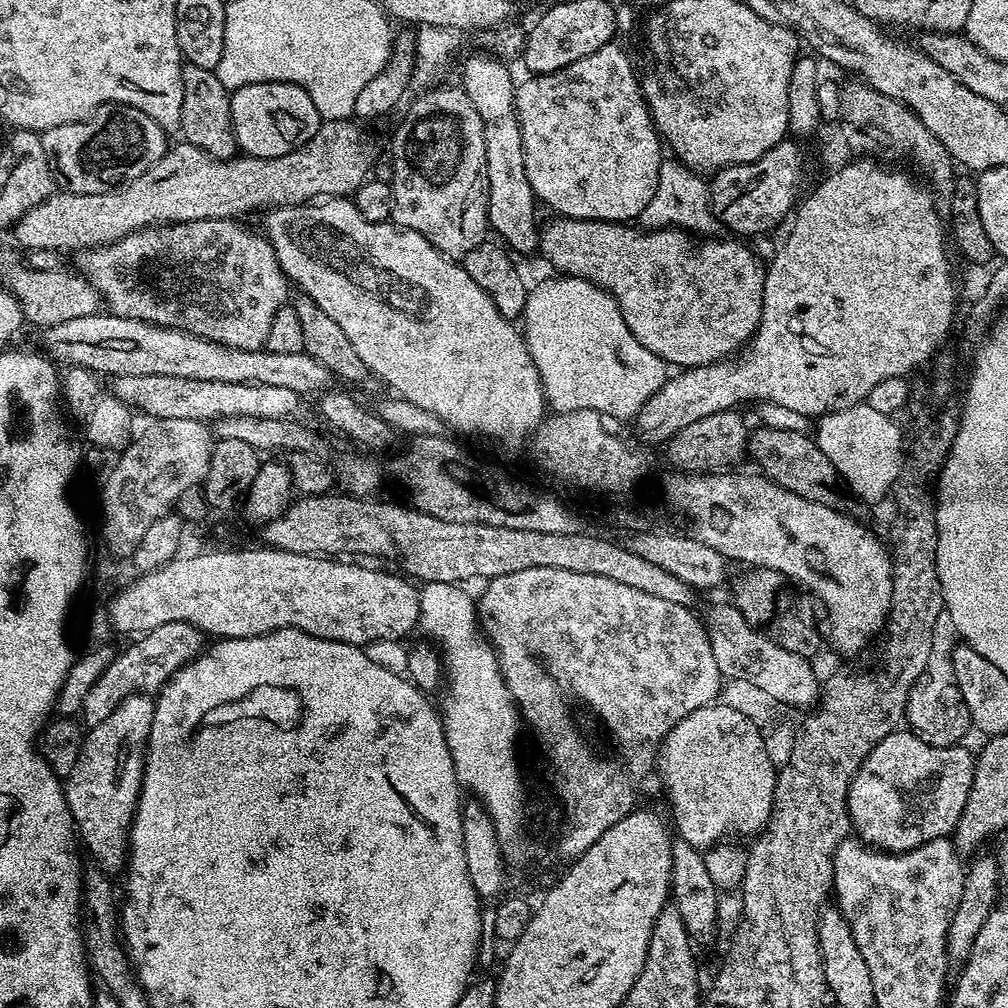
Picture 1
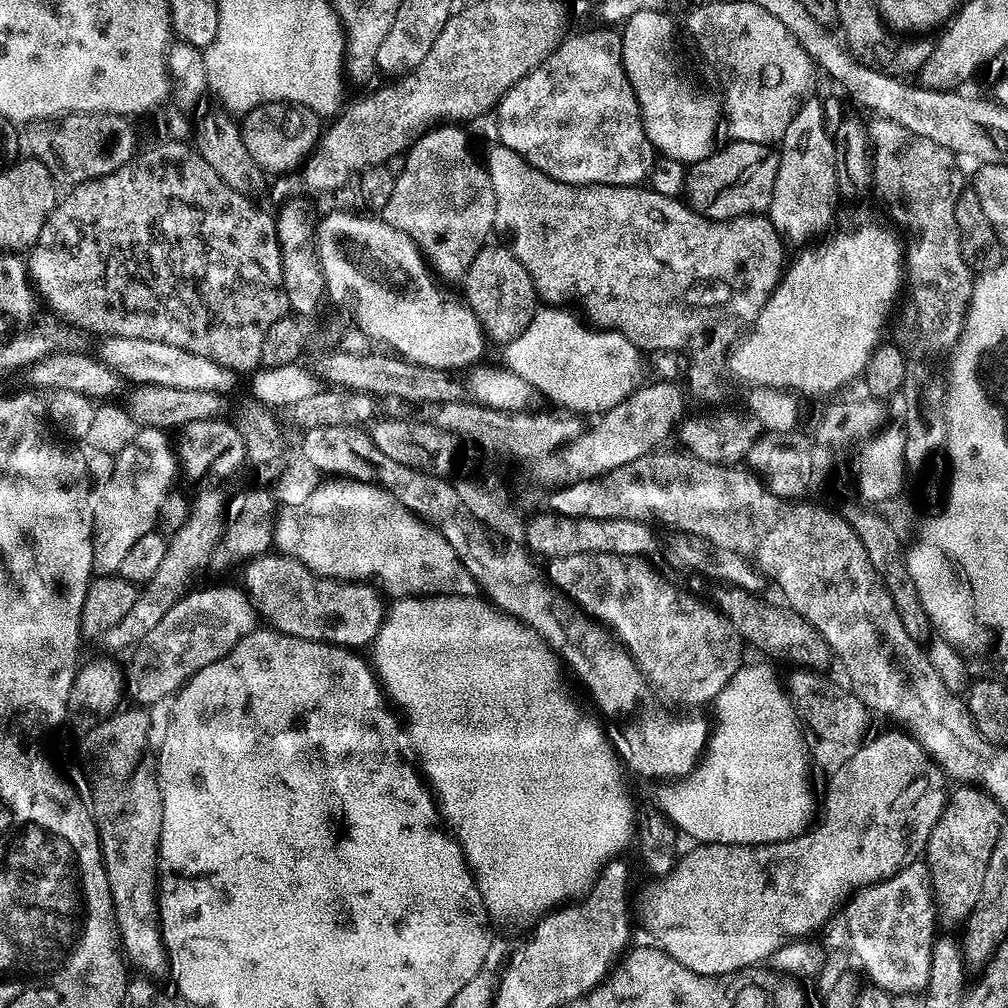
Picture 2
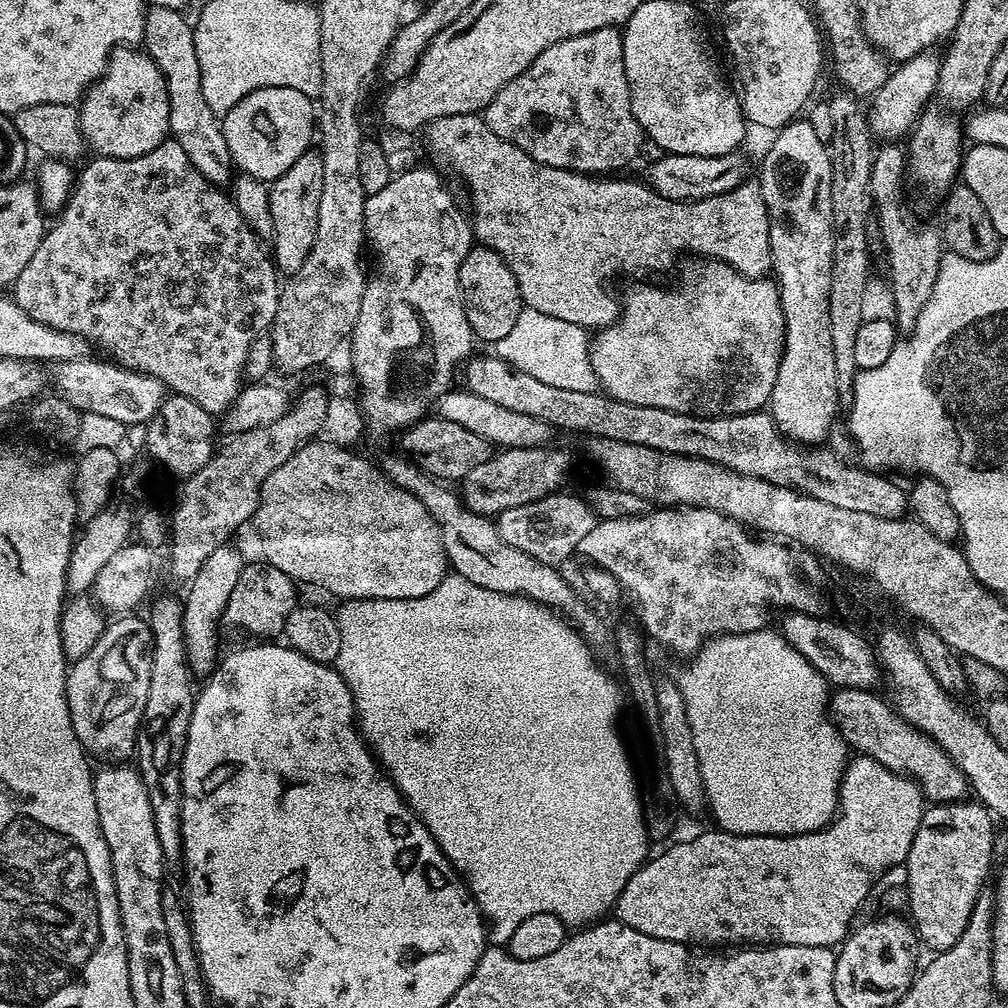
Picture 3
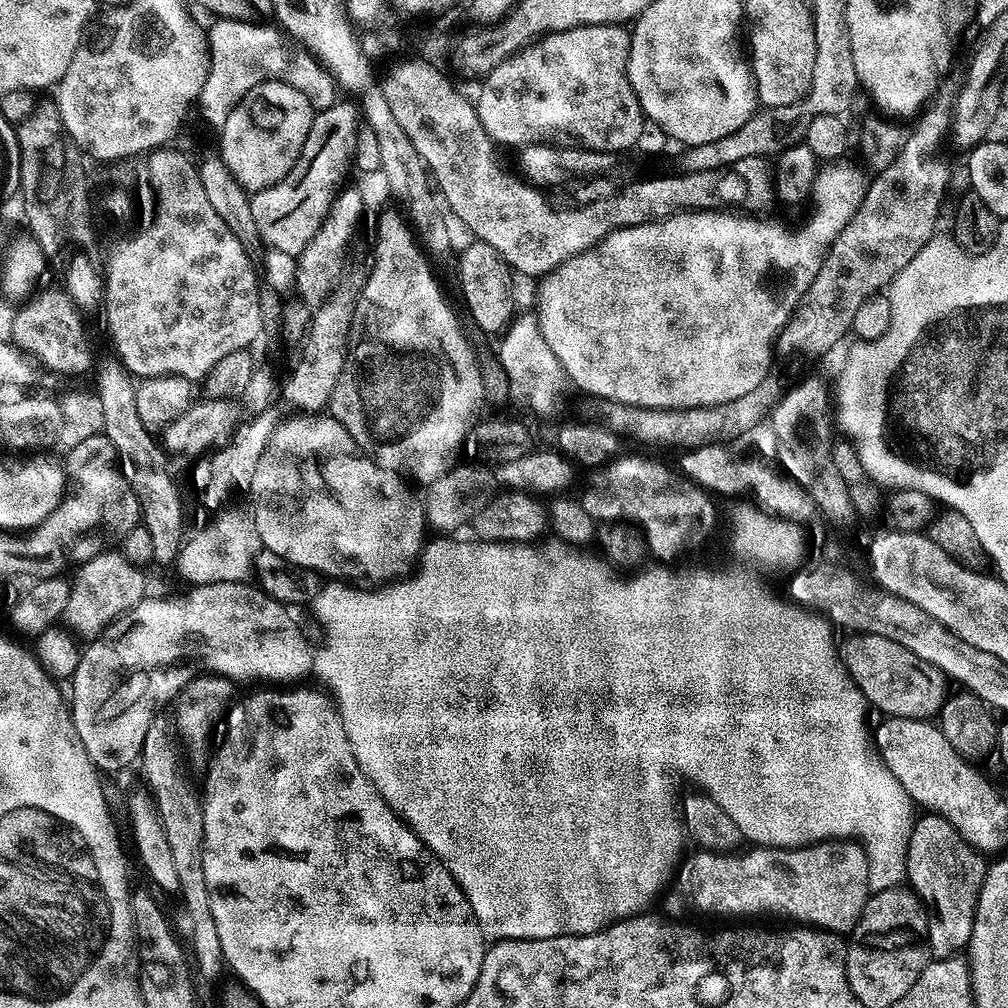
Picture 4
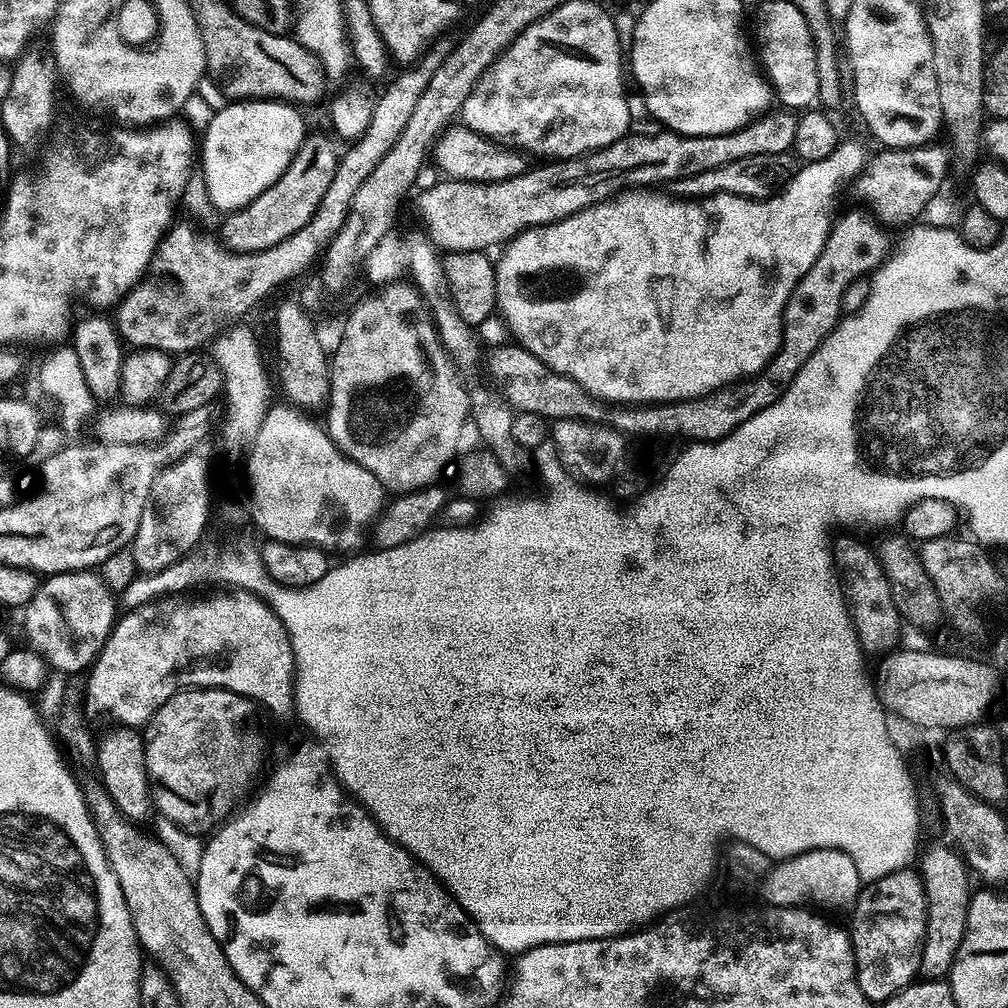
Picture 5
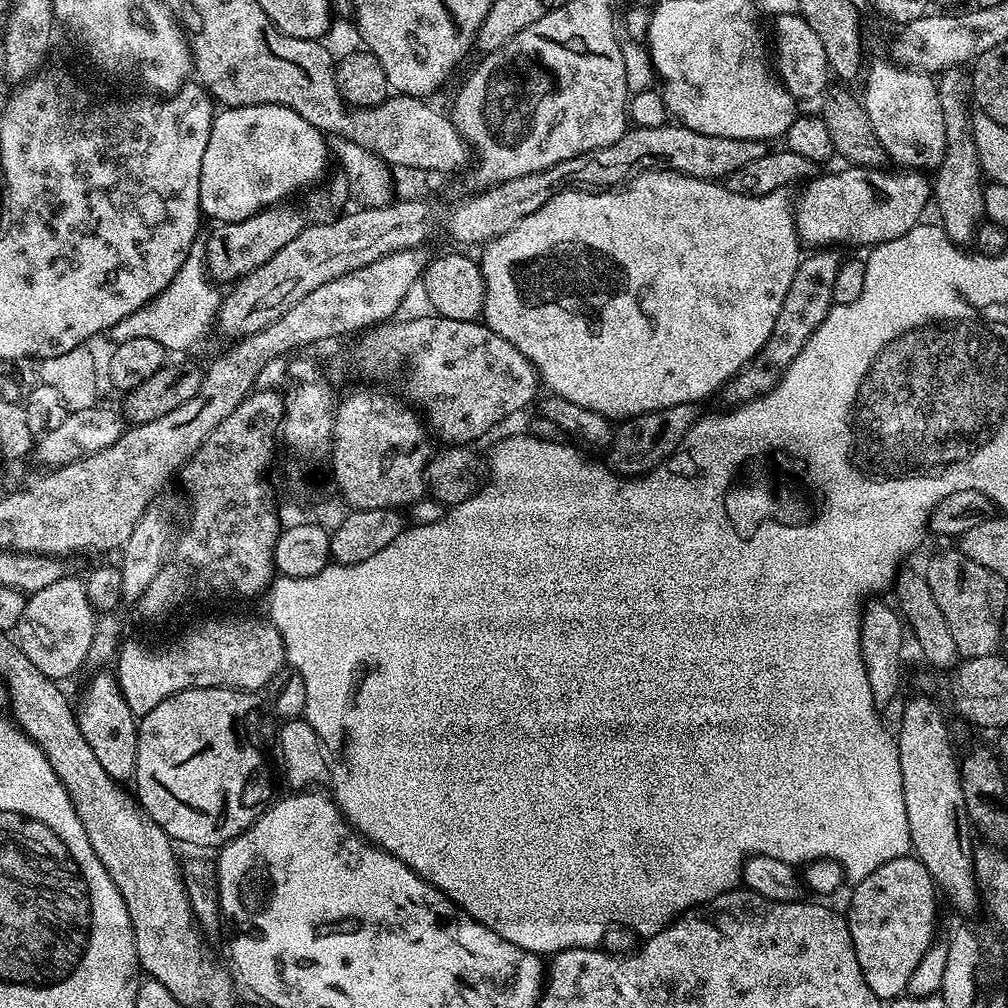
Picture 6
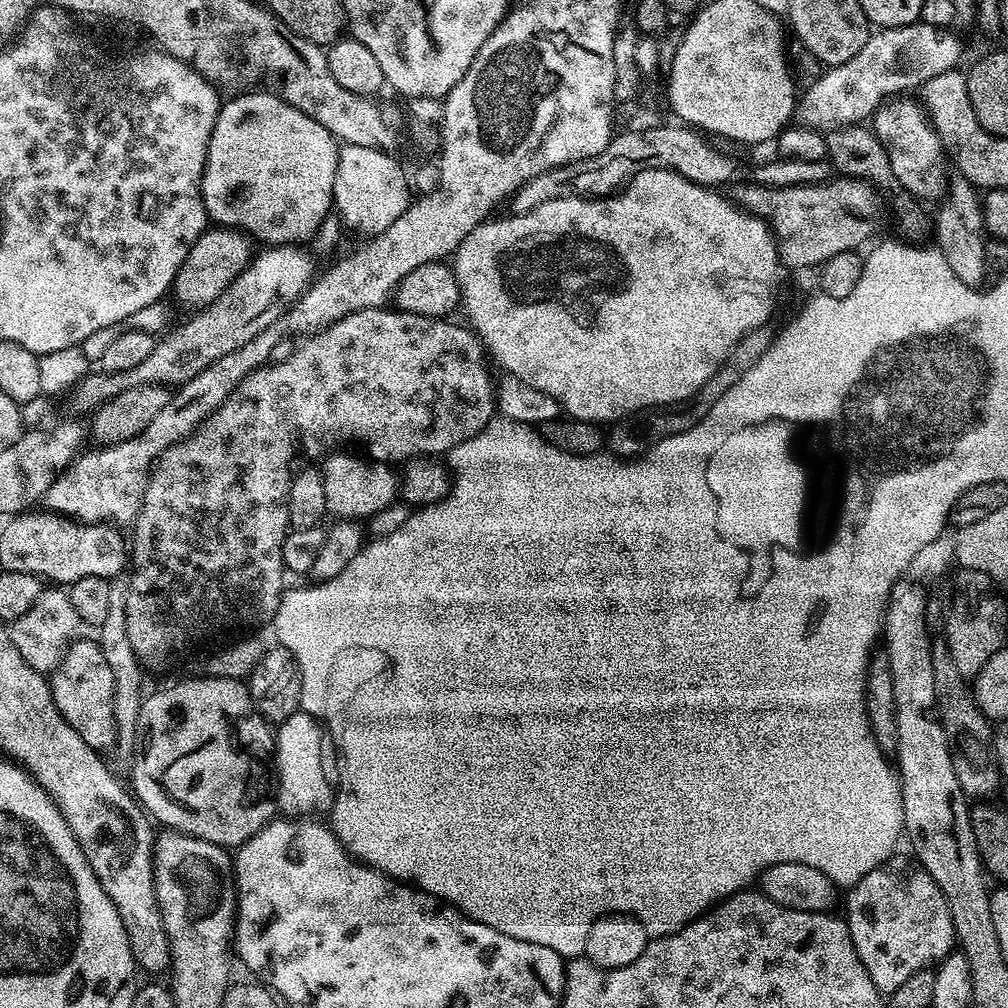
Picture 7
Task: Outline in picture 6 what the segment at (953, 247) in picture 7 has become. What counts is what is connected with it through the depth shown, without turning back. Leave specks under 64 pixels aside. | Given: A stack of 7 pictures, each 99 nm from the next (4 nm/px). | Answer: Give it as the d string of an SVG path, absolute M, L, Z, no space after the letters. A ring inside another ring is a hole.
M945 71L939 77L940 101L946 122L946 150L939 168L934 172L934 204L940 207L938 223L957 246L968 246L976 239L976 230L985 219L984 184L980 171L980 152L972 136L968 108L964 105L964 92L969 91L970 80L963 71Z

